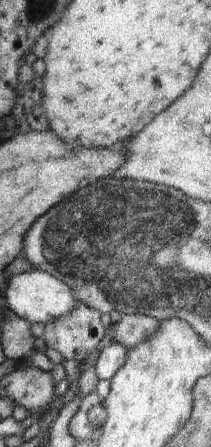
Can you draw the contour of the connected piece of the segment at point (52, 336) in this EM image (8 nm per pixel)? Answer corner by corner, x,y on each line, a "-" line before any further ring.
78,301
67,315
47,322
41,338
64,359
81,363
106,334
100,316
101,312

